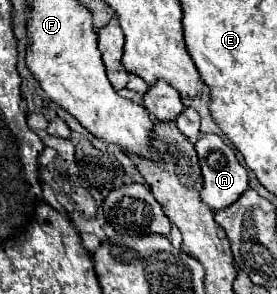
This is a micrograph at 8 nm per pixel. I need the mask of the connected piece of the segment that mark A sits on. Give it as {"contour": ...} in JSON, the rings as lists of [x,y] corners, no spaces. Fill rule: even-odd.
{"contour":[[[212,133],[202,135],[202,139],[196,141],[196,151],[200,157],[202,177],[204,177],[202,203],[206,203],[216,213],[216,211],[232,205],[248,189],[248,175],[246,175],[246,169],[238,163],[234,151],[218,135],[212,135]]]}

